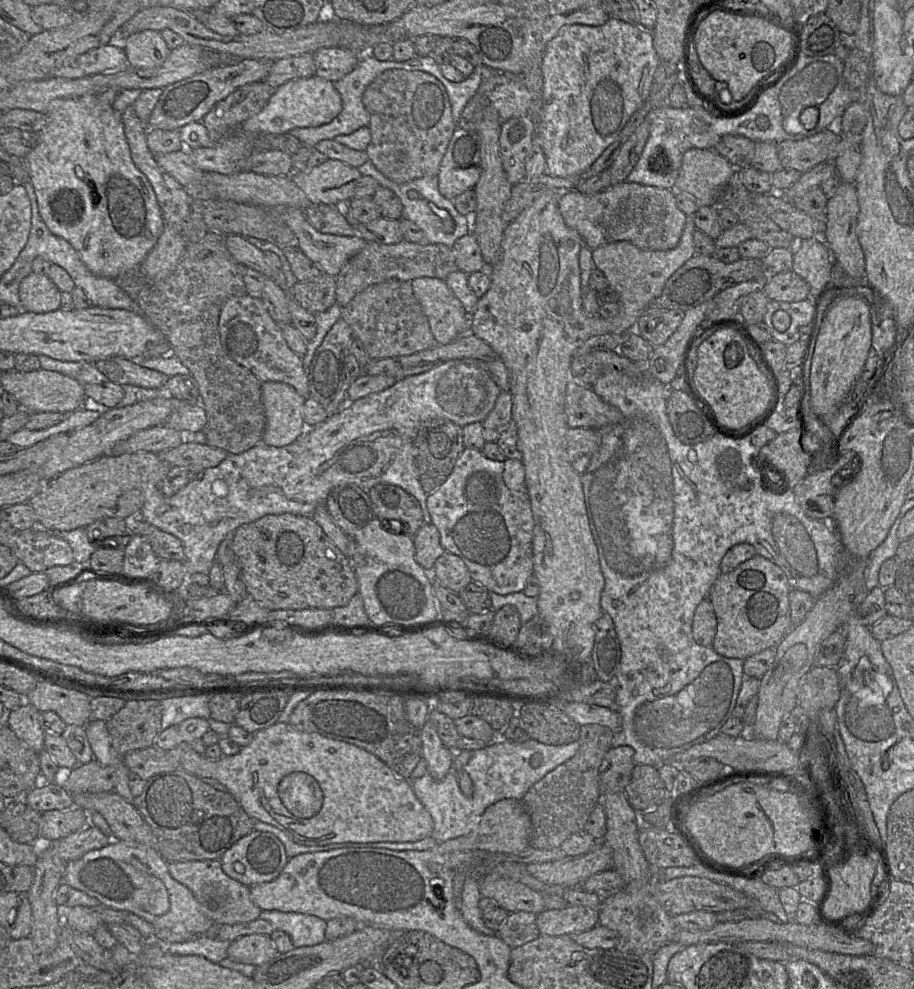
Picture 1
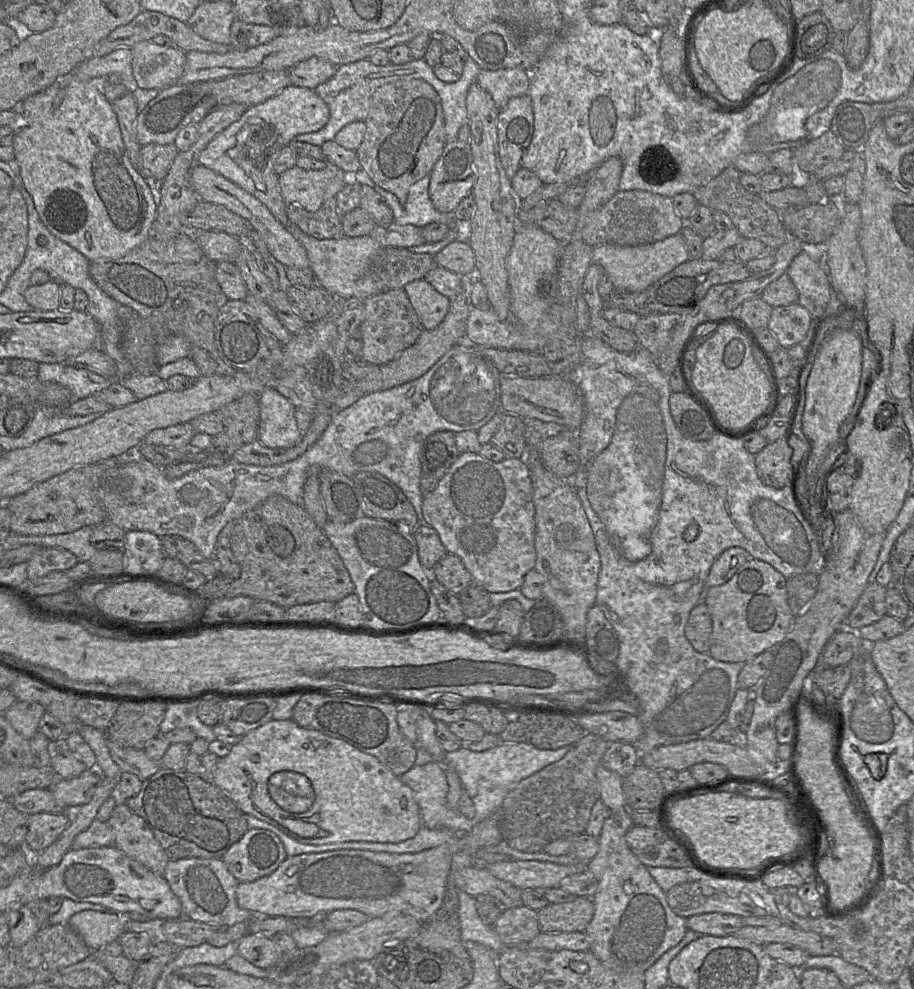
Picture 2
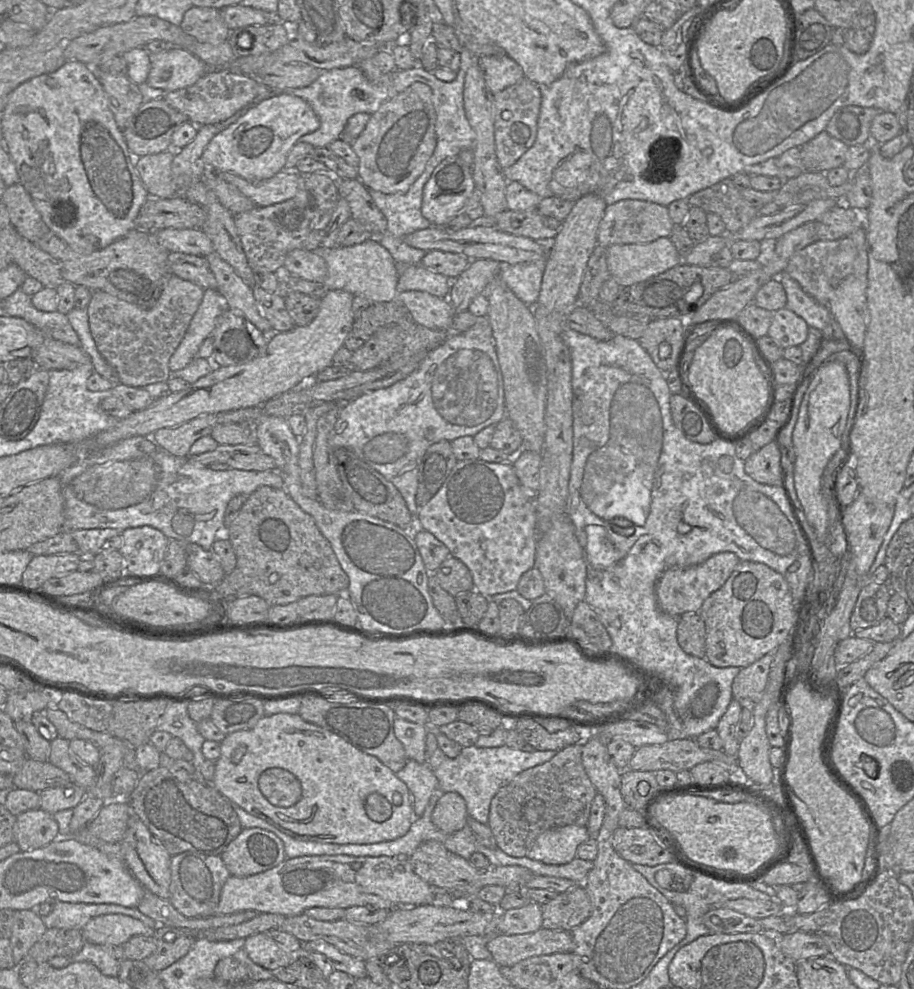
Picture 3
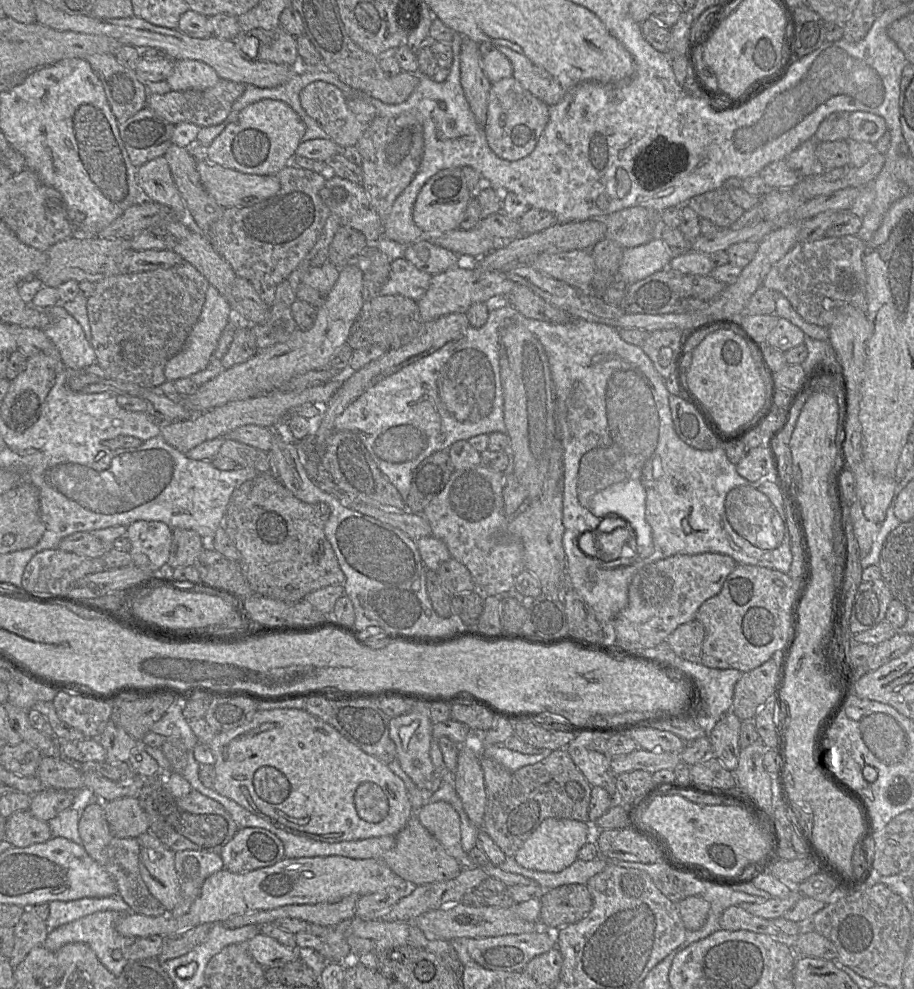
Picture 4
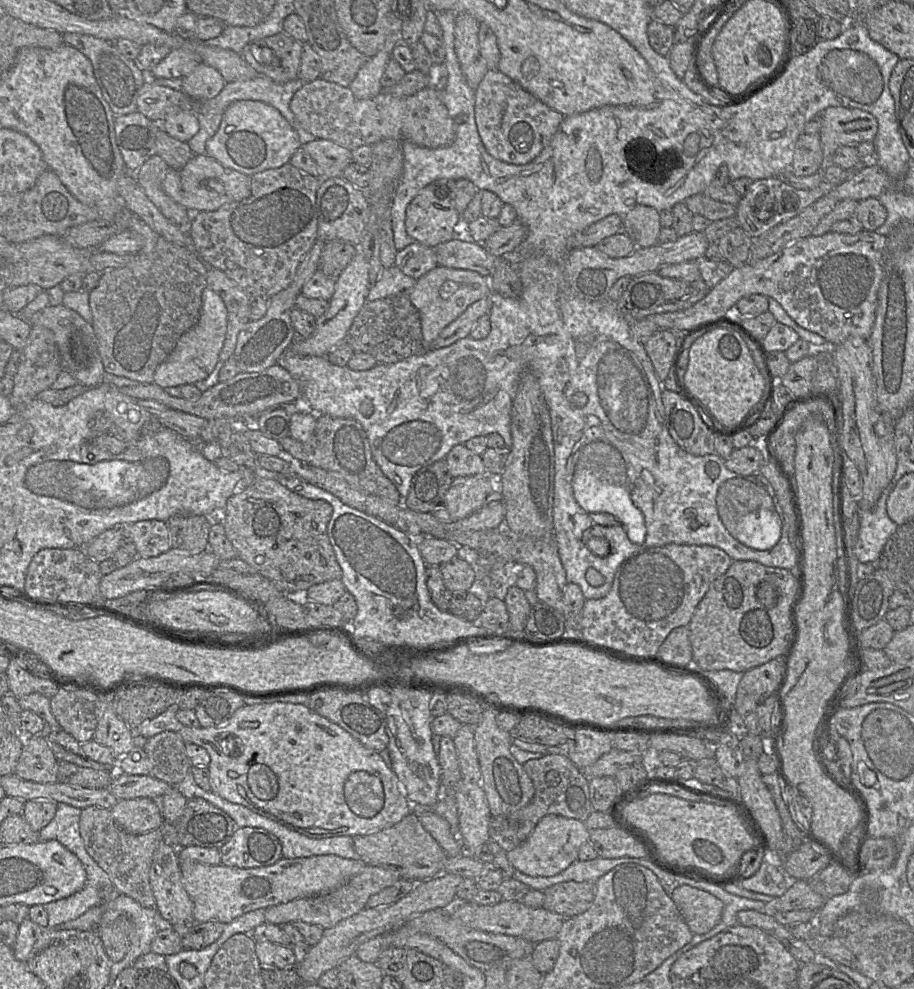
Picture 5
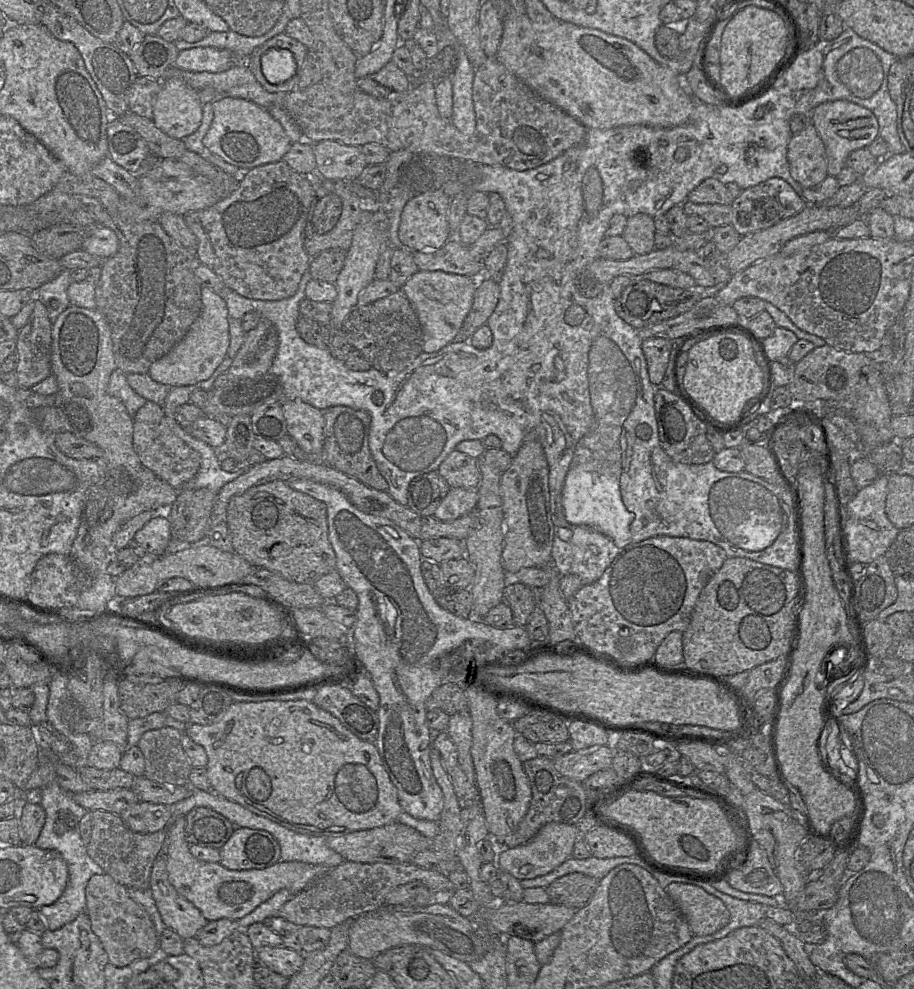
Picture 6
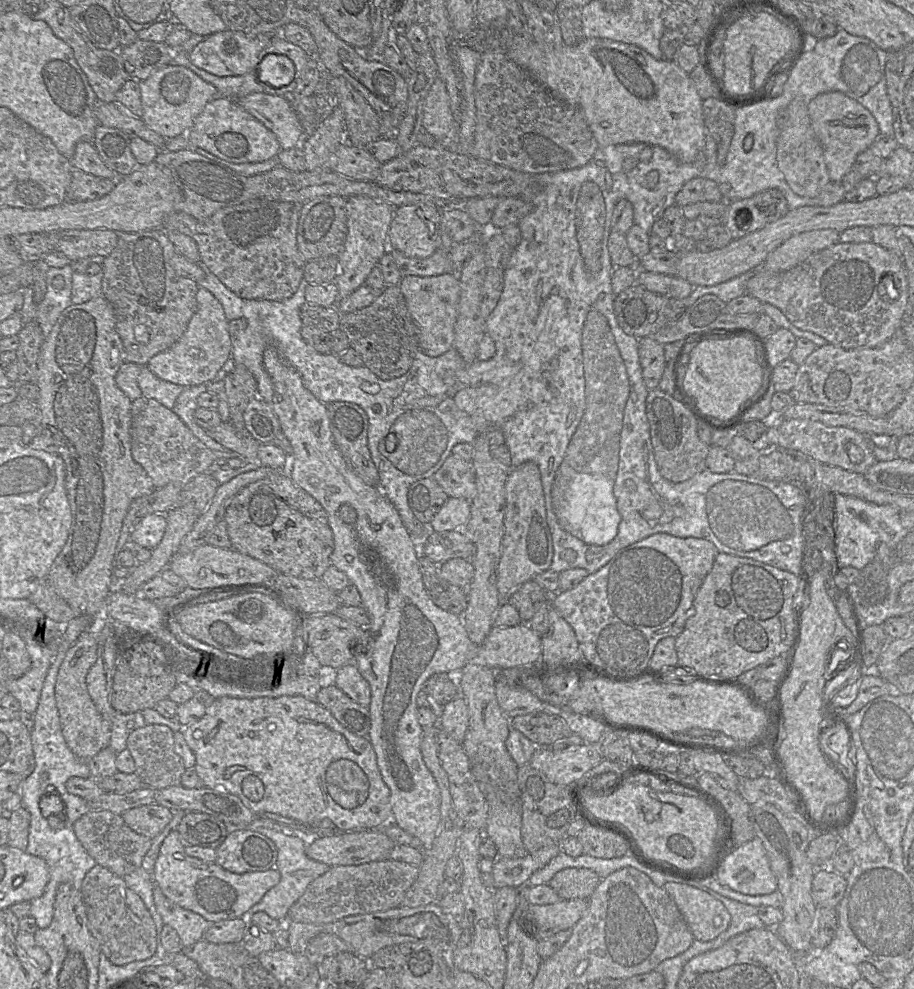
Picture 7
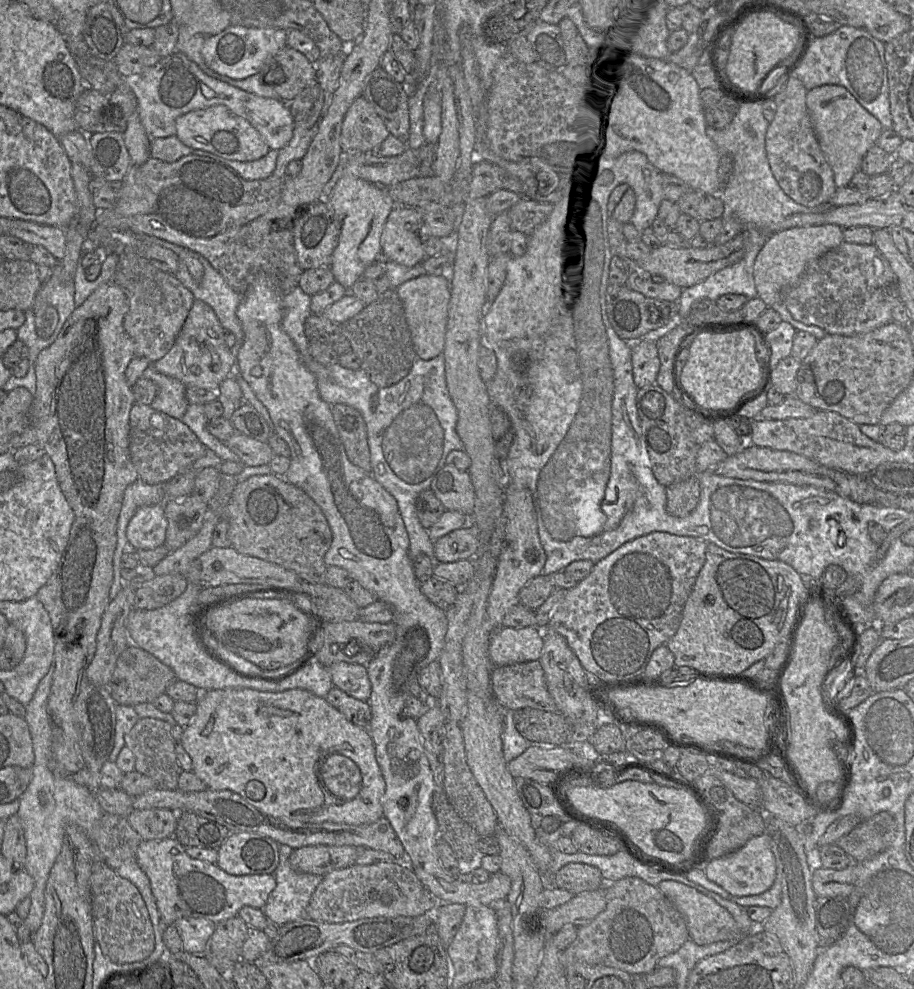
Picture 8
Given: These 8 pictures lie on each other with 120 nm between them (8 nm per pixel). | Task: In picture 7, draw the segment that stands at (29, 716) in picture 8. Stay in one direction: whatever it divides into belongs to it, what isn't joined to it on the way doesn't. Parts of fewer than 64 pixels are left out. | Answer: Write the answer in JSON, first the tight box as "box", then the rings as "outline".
{"box":[19,645,97,929],"outline":[[[57,645],[57,654],[49,667],[41,690],[38,707],[33,714],[34,727],[30,731],[30,735],[35,757],[35,768],[30,775],[24,778],[19,790],[21,805],[30,813],[28,845],[25,851],[44,859],[50,872],[50,880],[43,895],[29,901],[30,915],[35,918],[36,924],[40,929],[48,927],[53,919],[54,902],[58,886],[62,883],[69,882],[72,883],[76,889],[80,889],[86,873],[97,864],[94,858],[87,853],[81,842],[78,840],[73,828],[74,823],[82,815],[91,810],[91,804],[85,799],[69,793],[66,789],[66,782],[69,778],[90,777],[90,770],[88,767],[88,761],[81,760],[73,754],[62,734],[59,713],[55,700],[55,685],[58,671],[64,657],[65,650],[63,650],[62,645]]]}

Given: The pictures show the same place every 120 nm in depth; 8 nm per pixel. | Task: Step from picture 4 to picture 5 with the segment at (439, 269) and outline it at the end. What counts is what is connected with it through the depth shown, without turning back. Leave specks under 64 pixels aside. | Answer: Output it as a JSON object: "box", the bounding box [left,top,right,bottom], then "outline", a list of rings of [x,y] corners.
{"box":[394,242,438,279],"outline":[[[413,242],[397,251],[394,265],[405,275],[418,279],[438,266],[435,249]]]}

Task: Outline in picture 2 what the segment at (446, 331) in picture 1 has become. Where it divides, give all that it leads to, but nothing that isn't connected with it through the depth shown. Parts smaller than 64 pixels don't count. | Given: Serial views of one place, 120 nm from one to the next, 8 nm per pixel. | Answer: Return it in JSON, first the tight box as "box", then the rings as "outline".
{"box":[403,279,450,329],"outline":[[[424,279],[415,280],[403,288],[423,328],[435,329],[448,313],[450,300]]]}

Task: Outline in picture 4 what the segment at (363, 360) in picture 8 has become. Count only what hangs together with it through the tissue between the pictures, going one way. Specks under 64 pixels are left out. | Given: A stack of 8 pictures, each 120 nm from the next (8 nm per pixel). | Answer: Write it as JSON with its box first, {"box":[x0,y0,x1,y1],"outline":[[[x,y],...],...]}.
{"box":[347,295,423,351],"outline":[[[378,295],[364,302],[362,310],[351,327],[347,344],[358,350],[379,346],[386,351],[398,349],[411,342],[423,326],[417,302],[401,295]]]}

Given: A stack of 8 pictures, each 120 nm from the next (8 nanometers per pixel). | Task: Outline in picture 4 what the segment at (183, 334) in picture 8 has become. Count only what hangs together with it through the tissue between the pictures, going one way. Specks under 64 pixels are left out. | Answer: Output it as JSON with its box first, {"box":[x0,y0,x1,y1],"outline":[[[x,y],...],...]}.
{"box":[164,285,233,382],"outline":[[[209,285],[197,322],[191,329],[182,349],[170,358],[165,365],[164,375],[166,380],[174,382],[204,370],[217,347],[222,331],[232,318],[233,312],[230,304],[214,286]]]}

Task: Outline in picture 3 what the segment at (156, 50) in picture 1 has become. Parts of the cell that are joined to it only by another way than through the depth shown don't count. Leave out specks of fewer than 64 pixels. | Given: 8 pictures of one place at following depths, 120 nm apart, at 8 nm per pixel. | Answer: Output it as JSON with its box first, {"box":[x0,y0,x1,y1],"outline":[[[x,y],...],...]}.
{"box":[145,47,209,93],"outline":[[[179,47],[149,53],[150,71],[145,83],[165,93],[186,88],[209,70],[196,56]]]}

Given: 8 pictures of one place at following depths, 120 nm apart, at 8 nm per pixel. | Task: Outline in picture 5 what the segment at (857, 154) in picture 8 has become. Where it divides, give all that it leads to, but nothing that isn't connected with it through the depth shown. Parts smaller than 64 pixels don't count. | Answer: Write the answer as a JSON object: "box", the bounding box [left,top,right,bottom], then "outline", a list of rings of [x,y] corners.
{"box":[820,107,878,170],"outline":[[[828,107],[820,117],[823,170],[833,165],[832,157],[838,147],[873,141],[878,130],[876,118],[858,108]]]}

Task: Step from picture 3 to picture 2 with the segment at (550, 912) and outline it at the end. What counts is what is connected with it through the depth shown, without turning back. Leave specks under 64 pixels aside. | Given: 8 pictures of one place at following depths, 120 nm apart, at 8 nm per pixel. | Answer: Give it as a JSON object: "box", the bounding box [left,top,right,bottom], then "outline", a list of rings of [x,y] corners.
{"box":[538,897,594,933],"outline":[[[576,897],[573,901],[549,904],[538,911],[541,933],[583,932],[594,916],[594,903],[588,897]]]}

